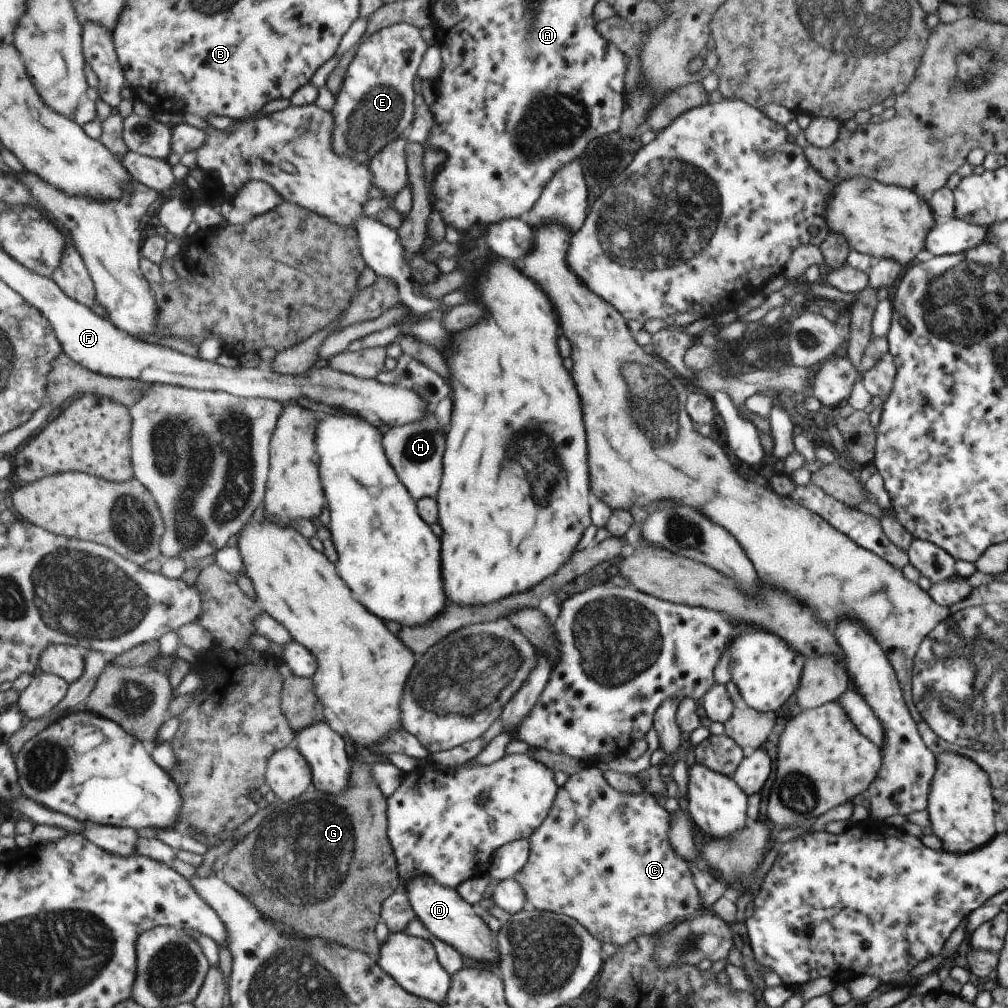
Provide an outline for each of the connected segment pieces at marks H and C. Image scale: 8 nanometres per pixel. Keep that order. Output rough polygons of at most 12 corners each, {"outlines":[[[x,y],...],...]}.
{"outlines":[[[432,410],[381,448],[415,500],[435,498],[445,432]],[[586,764],[527,838],[527,907],[620,947],[701,908],[669,813]]]}

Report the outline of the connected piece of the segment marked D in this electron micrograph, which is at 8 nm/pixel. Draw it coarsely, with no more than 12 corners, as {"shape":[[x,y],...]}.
{"shape":[[402,881],[416,918],[459,955],[498,960],[493,932],[455,889]]}

